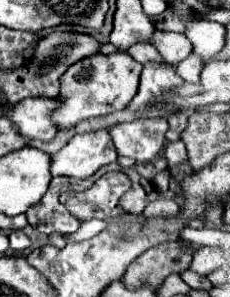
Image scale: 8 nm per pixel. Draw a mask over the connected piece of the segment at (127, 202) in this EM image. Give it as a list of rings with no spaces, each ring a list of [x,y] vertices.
[[[122,168],[120,172],[124,172],[130,180],[132,180],[132,190],[126,192],[122,198],[120,198],[120,208],[130,212],[130,214],[140,214],[148,202],[152,200],[158,200],[158,198],[176,198],[176,192],[174,190],[168,190],[166,194],[158,192],[146,178],[142,178],[134,168]]]

